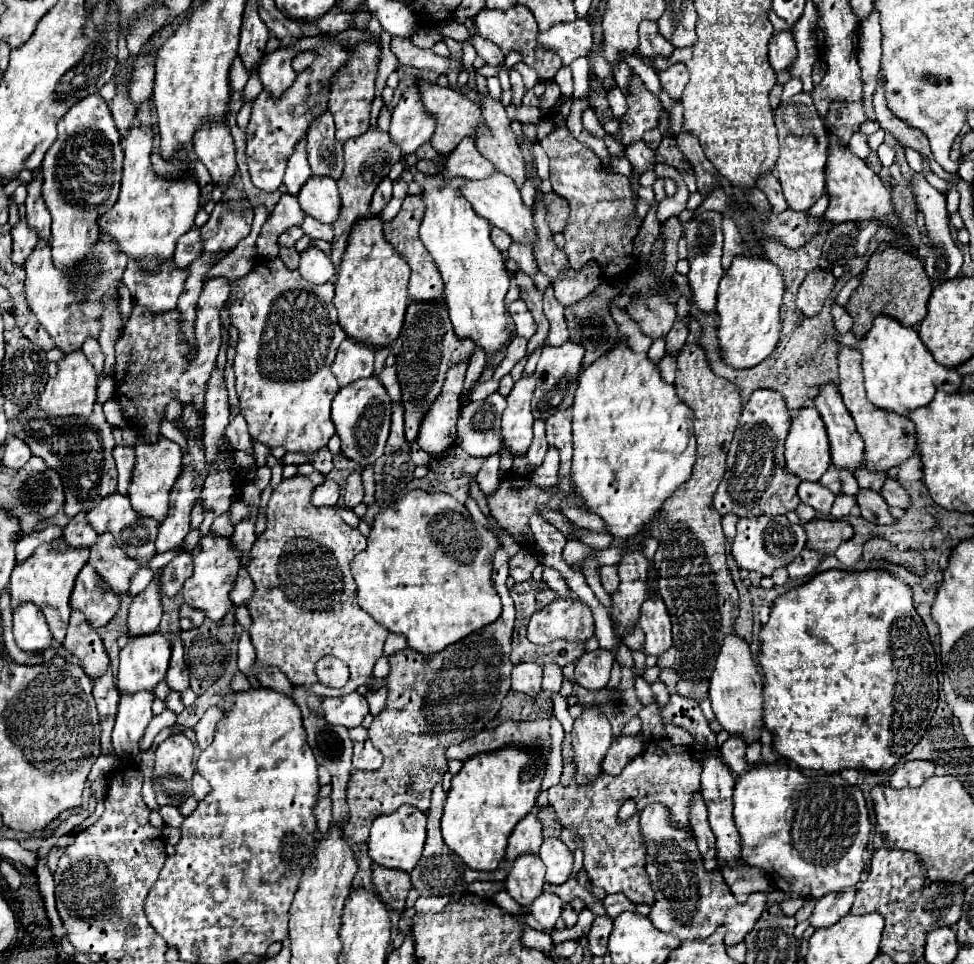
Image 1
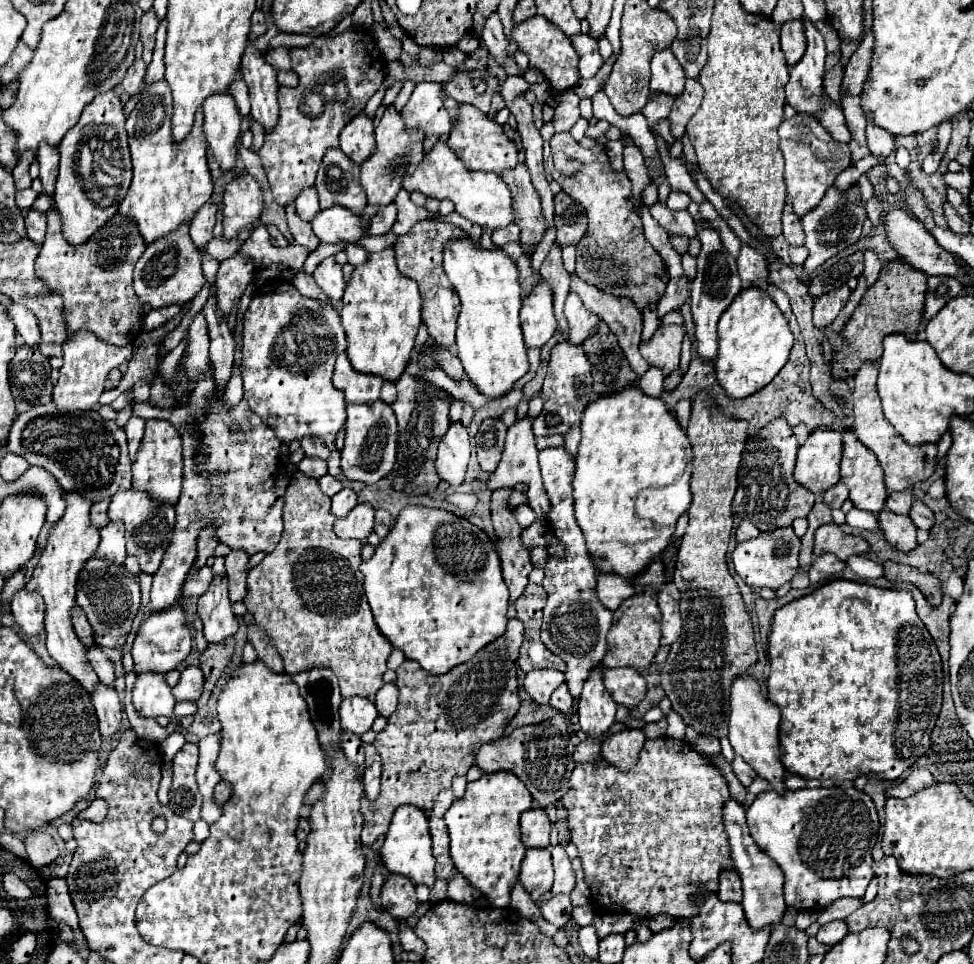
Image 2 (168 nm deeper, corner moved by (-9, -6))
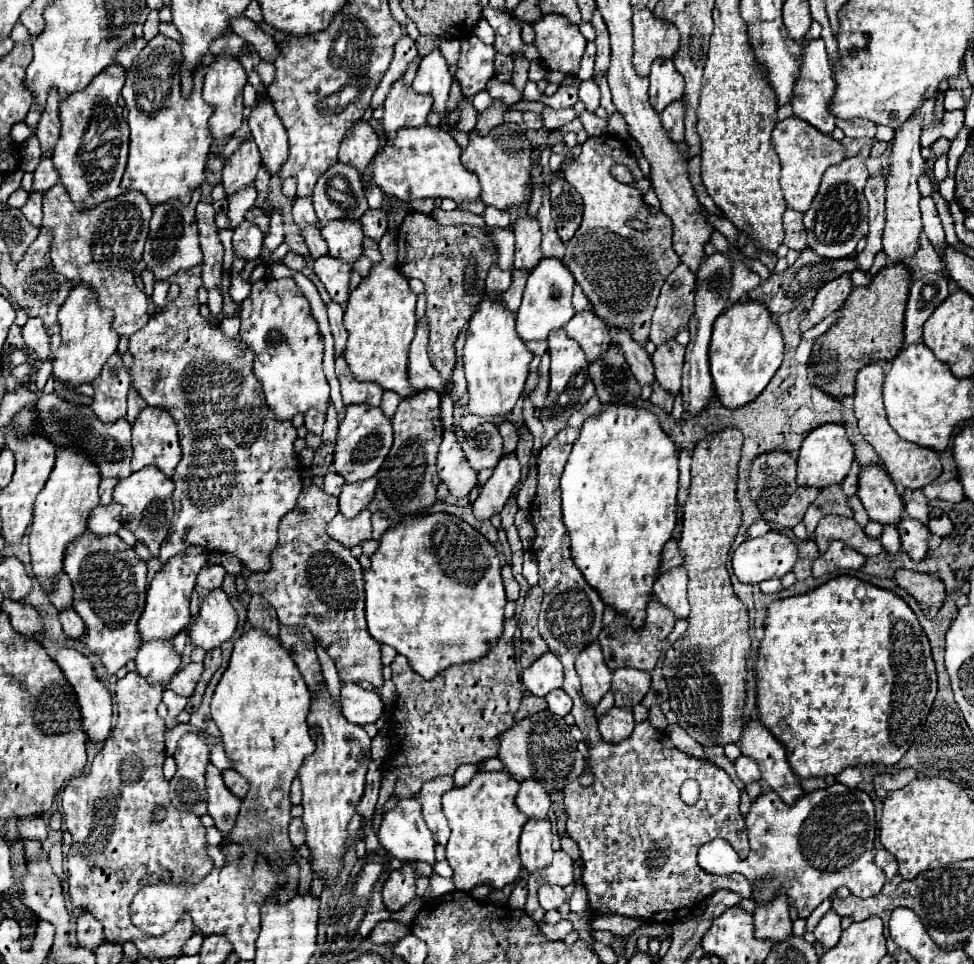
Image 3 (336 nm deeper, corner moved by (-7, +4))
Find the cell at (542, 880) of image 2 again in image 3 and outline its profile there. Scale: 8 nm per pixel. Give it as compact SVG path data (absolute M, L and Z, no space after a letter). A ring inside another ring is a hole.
M527 818L521 832L521 842L519 842L521 862L527 872L535 872L549 866L549 860L553 858L551 836L553 832L551 832L549 820Z

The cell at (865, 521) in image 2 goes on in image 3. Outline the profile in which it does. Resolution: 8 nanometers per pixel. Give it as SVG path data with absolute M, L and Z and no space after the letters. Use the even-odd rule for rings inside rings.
M883 526L883 528L885 528L885 532L883 532L883 536L881 536L881 542L883 542L887 554L899 552L899 550L901 550L901 540L899 540L897 528L895 528L895 526Z

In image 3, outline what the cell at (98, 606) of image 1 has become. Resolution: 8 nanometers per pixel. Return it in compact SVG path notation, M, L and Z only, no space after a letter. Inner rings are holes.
M85 530L67 544L63 572L73 582L73 608L85 622L81 642L101 658L107 674L113 676L129 660L135 660L141 646L137 622L145 608L147 564L117 534L97 536Z

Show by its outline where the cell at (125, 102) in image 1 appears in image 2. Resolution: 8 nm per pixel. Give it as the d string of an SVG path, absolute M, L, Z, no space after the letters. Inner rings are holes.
M135 60L135 62L129 66L129 70L127 70L127 74L125 74L123 82L121 82L121 86L123 86L123 90L125 90L127 94L133 96L133 94L139 92L141 84L143 84L145 68L147 68L147 64L145 64L143 60Z

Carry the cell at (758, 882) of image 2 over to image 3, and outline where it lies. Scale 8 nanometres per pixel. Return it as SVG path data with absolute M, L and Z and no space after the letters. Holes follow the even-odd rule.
M777 896L767 908L755 908L755 936L769 942L783 942L793 934L793 922L789 918L789 904L785 896Z

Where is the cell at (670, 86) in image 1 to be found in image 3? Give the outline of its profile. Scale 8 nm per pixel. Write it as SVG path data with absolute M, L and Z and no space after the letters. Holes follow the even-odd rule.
M677 100L669 104L669 108L665 108L665 112L661 114L663 126L675 144L683 142L683 112L685 112L685 104Z

